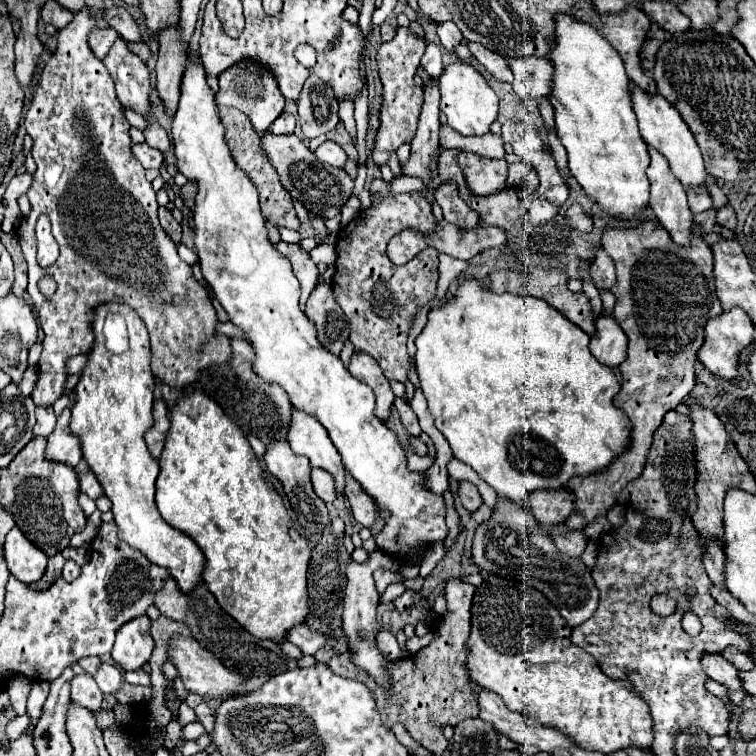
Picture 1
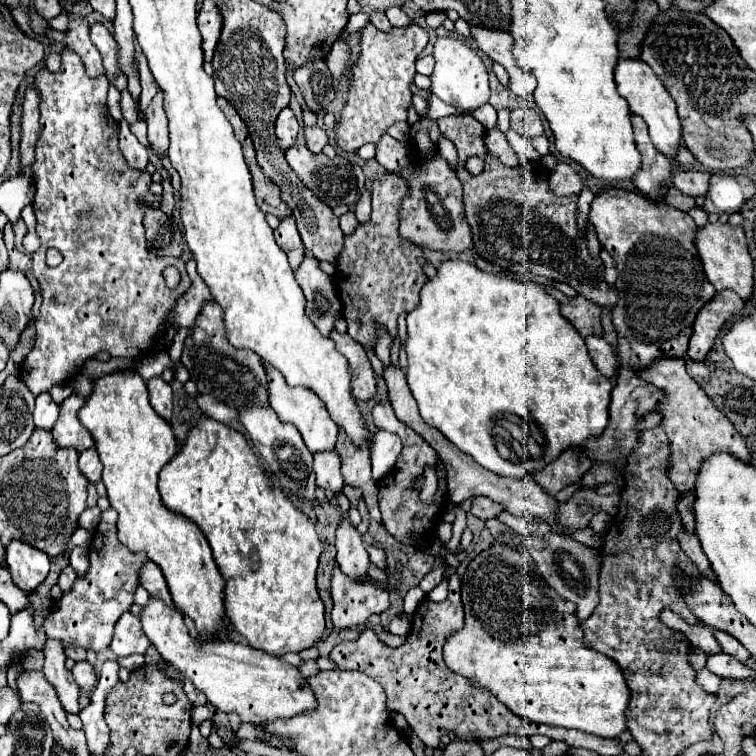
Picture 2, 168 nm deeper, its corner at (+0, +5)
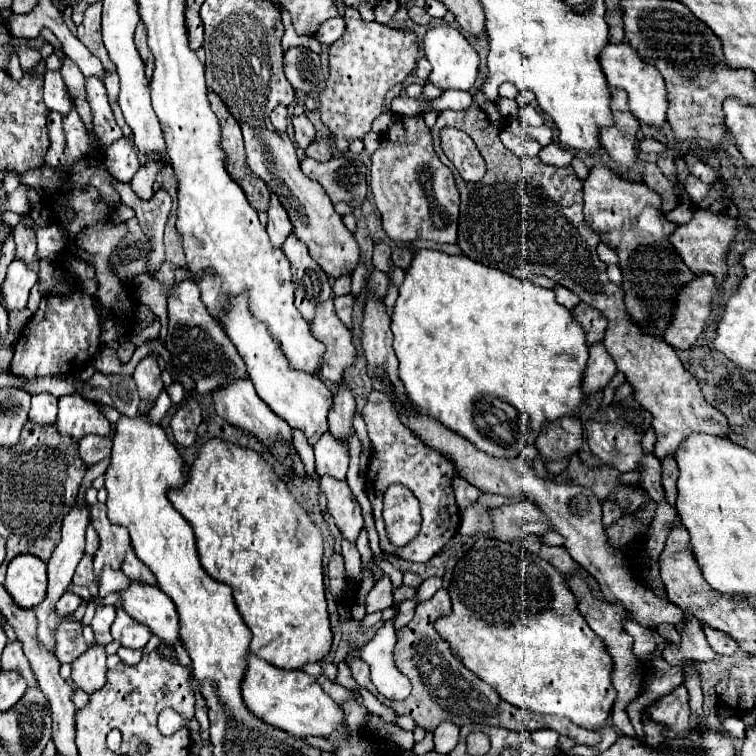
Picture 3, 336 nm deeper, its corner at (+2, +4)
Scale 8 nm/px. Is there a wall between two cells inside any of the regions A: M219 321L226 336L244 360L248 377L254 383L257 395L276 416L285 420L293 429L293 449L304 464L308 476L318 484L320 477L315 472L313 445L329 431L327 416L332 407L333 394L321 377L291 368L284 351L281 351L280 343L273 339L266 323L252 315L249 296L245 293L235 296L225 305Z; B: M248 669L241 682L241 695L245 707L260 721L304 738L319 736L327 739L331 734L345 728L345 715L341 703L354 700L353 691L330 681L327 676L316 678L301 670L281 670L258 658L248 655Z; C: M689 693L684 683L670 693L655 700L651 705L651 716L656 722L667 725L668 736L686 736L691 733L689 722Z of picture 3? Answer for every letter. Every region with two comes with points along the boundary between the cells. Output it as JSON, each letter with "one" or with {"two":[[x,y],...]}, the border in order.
{"A":{"two":[[292,428],[299,428],[312,445]]},"B":{"two":[[317,678],[317,682],[321,687],[340,703]]},"C":"one"}

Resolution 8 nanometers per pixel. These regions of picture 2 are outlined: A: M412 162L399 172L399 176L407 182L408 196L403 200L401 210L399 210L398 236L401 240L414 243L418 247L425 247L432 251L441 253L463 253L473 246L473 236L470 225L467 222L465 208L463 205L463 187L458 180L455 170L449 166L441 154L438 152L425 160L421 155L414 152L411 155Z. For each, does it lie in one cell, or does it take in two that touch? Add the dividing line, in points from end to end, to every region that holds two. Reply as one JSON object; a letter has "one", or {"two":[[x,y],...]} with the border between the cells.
{"A":"one"}

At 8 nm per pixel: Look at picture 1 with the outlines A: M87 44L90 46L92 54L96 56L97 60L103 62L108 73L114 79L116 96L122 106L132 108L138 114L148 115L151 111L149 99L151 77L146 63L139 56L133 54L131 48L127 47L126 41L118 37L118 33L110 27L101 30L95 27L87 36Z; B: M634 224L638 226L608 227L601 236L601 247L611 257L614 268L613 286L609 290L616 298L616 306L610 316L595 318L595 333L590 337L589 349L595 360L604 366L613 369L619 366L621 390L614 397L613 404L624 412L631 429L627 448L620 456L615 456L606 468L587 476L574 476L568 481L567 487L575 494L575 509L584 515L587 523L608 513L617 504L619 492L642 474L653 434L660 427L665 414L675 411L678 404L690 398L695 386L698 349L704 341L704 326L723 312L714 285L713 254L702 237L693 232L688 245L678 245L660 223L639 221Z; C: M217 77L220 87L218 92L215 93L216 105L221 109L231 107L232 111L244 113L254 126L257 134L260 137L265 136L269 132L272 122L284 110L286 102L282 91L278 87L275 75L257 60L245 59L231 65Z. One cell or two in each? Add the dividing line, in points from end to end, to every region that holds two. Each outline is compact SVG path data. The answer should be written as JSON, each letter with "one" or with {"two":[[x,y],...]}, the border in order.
{"A":{"two":[[119,37],[111,44],[102,60]]},"B":{"two":[[611,315],[627,339],[626,357],[619,366]]},"C":"one"}

